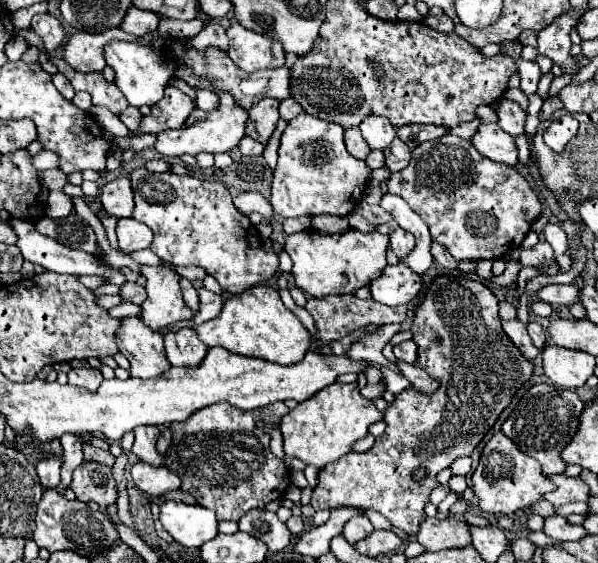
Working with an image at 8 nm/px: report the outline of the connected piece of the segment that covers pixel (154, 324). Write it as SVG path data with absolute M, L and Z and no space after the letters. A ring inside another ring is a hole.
M170 265L164 267L142 267L142 275L148 279L146 291L148 297L142 303L140 319L152 327L154 331L164 331L172 325L178 325L186 319L192 319L192 311L188 311L180 285L178 275L170 269Z

